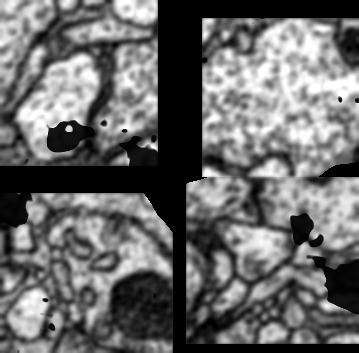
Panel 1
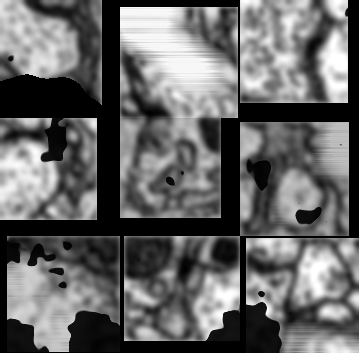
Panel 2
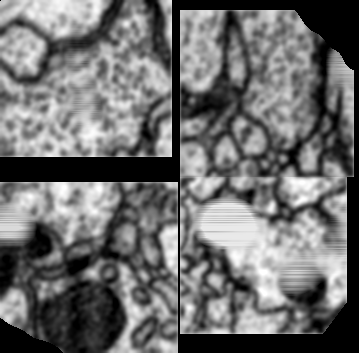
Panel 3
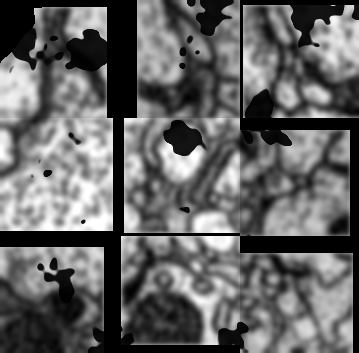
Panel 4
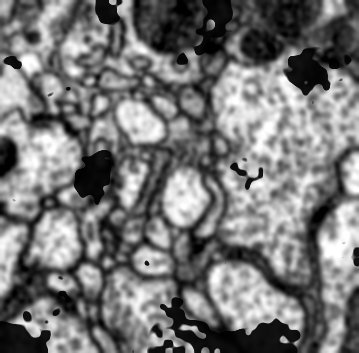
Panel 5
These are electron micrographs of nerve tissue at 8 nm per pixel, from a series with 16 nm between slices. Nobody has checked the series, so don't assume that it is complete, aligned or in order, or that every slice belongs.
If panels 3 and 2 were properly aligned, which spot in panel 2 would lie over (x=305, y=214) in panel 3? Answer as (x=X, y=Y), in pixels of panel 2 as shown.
(x=293, y=250)

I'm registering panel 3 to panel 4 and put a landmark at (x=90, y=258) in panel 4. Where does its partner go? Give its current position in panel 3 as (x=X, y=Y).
(x=79, y=210)

